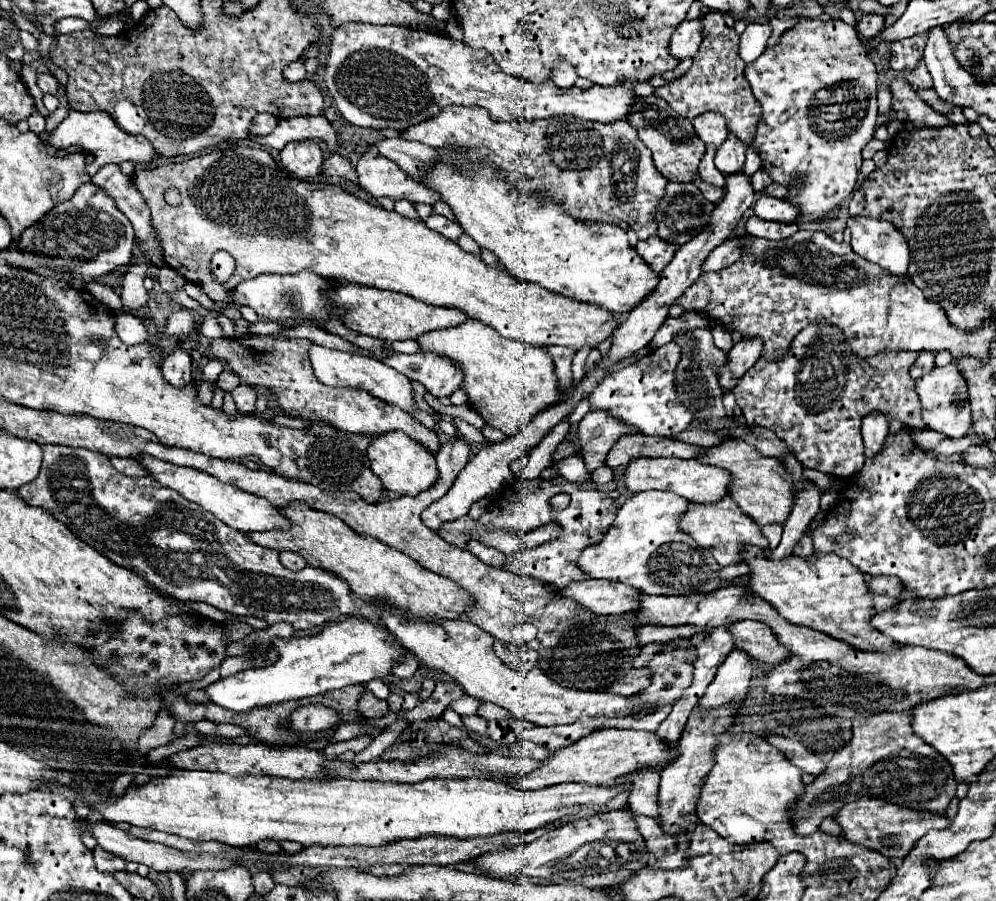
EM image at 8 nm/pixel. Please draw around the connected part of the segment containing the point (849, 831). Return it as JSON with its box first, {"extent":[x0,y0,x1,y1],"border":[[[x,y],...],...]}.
{"extent":[836,799,950,859],"border":[[[858,799],[854,803],[846,803],[838,813],[836,821],[840,823],[844,837],[850,843],[864,845],[868,849],[874,849],[882,853],[888,859],[904,859],[914,843],[926,835],[930,829],[946,829],[950,827],[950,819],[940,813],[930,811],[914,811],[906,807],[898,807],[894,803],[886,803],[882,799]]]}

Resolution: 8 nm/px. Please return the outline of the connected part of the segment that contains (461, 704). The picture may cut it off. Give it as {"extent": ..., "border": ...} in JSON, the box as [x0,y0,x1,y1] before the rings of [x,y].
{"extent":[448,695,483,716],"border":[[[464,695],[450,703],[448,708],[454,710],[460,716],[476,715],[480,703],[483,703],[483,701],[469,695]]]}

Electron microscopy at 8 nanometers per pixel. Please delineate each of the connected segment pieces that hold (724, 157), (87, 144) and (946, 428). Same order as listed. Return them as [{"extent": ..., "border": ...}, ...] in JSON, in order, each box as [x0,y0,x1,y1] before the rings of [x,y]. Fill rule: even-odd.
[{"extent":[716,135,748,175],"border":[[[728,135],[728,139],[716,151],[716,167],[724,175],[740,171],[746,159],[746,149],[748,149],[748,143],[742,143],[736,135]]]},{"extent":[48,109,158,176],"border":[[[70,109],[66,119],[58,125],[58,129],[50,135],[48,139],[50,145],[54,145],[56,149],[68,149],[68,147],[78,147],[82,151],[88,151],[94,155],[94,161],[86,166],[86,171],[90,176],[94,176],[102,165],[108,163],[116,163],[120,165],[122,161],[132,161],[132,163],[150,163],[158,153],[154,151],[152,143],[142,137],[142,135],[130,135],[124,133],[114,119],[104,113],[104,111],[90,111],[90,113],[80,113]]]},{"extent":[916,363,972,439],"border":[[[950,363],[946,367],[936,367],[934,371],[926,373],[916,381],[916,391],[922,401],[922,417],[928,423],[930,429],[940,431],[952,439],[962,439],[968,435],[968,429],[972,425],[972,411],[968,403],[968,385],[960,369]]]}]

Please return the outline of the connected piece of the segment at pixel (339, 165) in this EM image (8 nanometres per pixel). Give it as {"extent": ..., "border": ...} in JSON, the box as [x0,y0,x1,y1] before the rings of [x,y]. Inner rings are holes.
{"extent":[322,155,356,181],"border":[[[330,155],[326,161],[324,161],[324,167],[322,167],[322,173],[326,175],[338,175],[346,181],[356,181],[356,171],[354,171],[354,165],[350,163],[350,159],[342,157],[342,155]]]}

